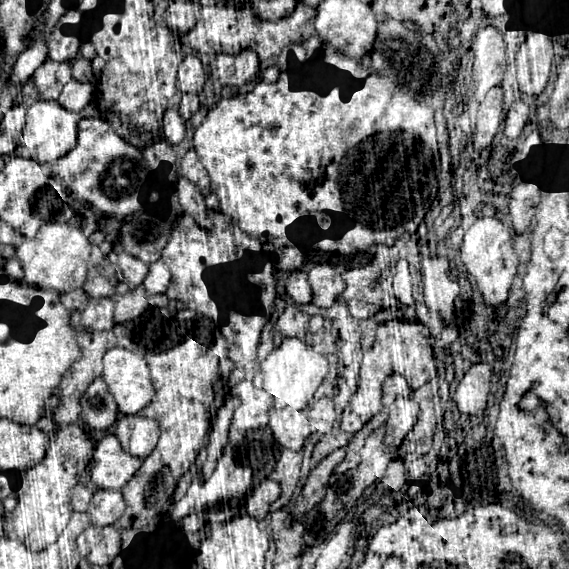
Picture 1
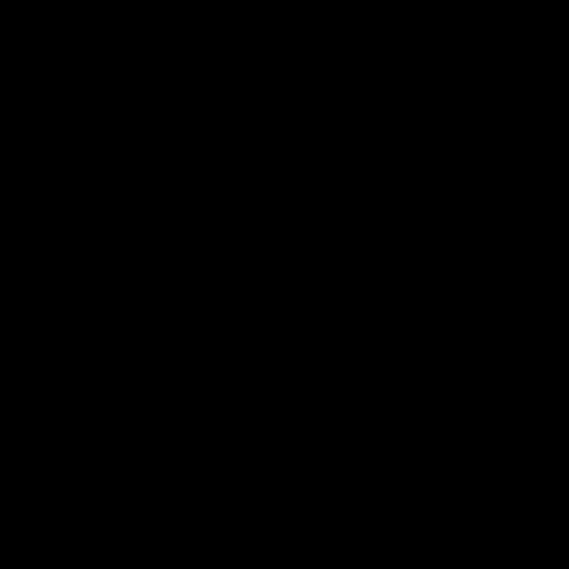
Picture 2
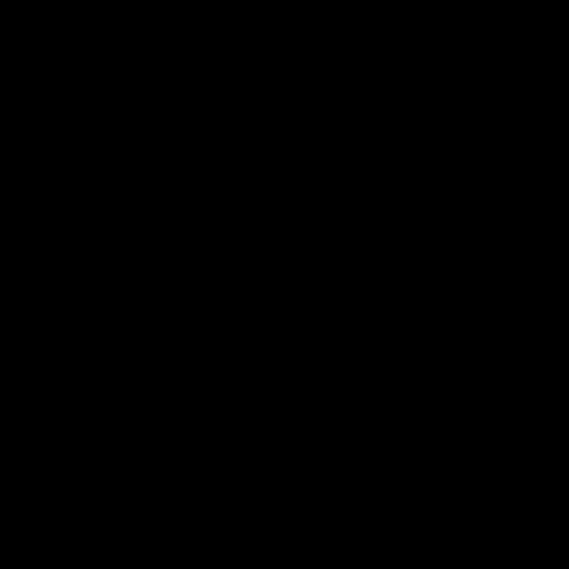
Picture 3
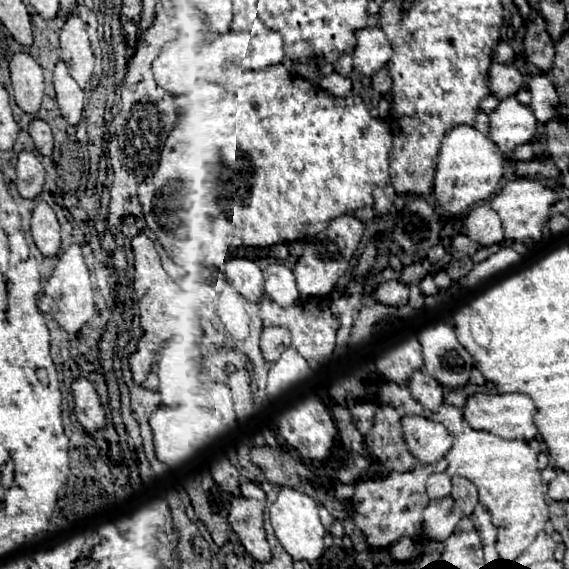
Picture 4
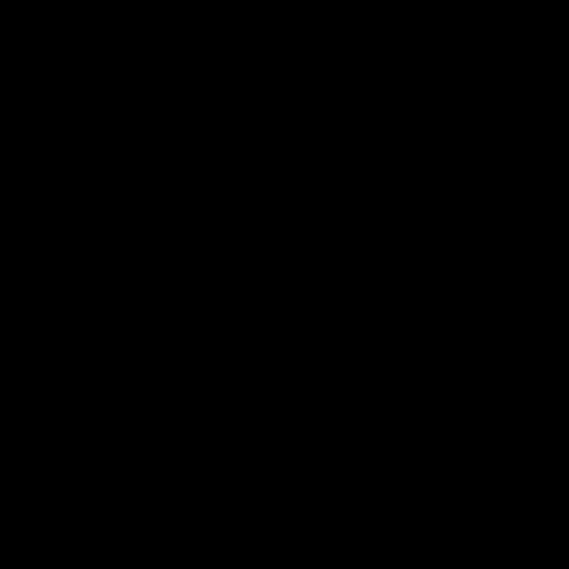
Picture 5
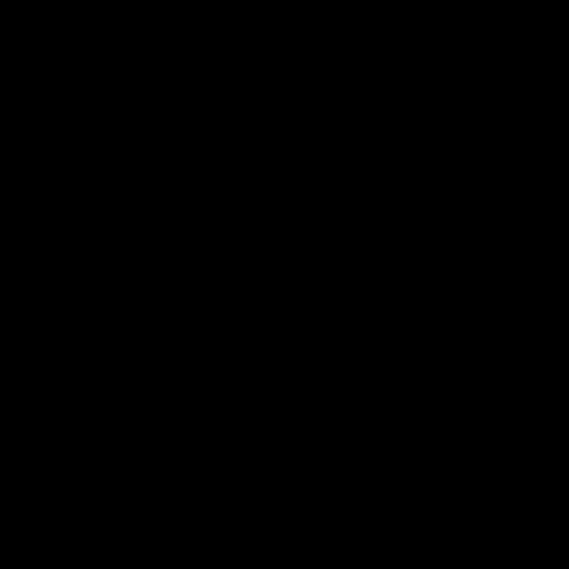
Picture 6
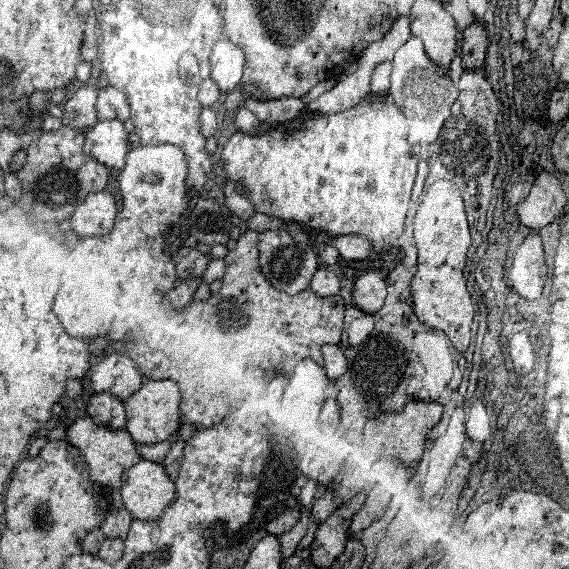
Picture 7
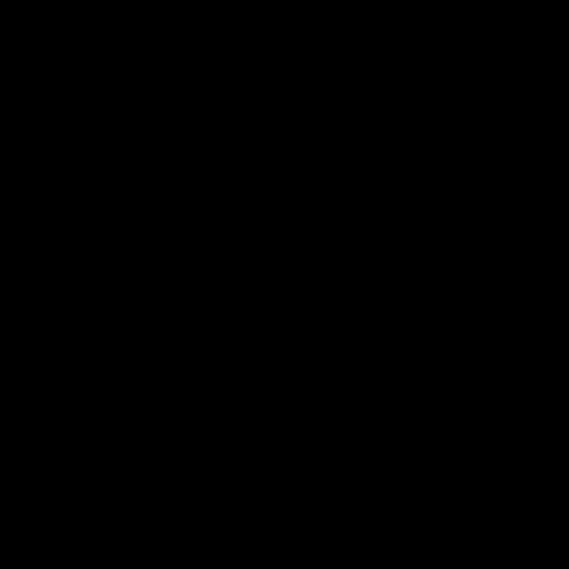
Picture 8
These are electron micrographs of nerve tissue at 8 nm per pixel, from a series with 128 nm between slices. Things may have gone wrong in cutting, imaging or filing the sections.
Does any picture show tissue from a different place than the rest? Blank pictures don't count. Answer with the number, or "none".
none

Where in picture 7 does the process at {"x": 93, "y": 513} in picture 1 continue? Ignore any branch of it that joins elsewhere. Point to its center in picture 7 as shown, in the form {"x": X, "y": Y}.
{"x": 115, "y": 526}

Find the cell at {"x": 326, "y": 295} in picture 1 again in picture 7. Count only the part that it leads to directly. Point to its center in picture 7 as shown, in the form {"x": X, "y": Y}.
{"x": 369, "y": 291}

